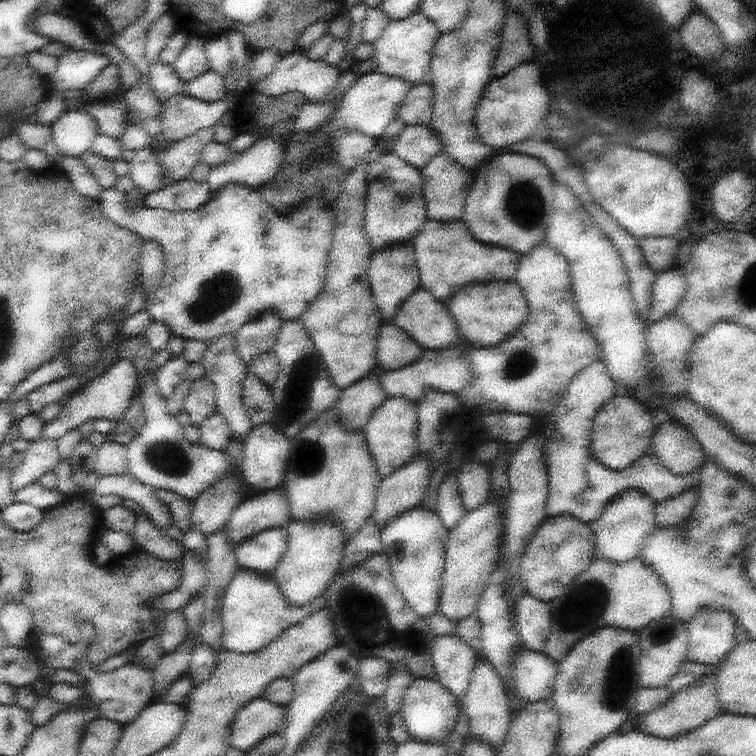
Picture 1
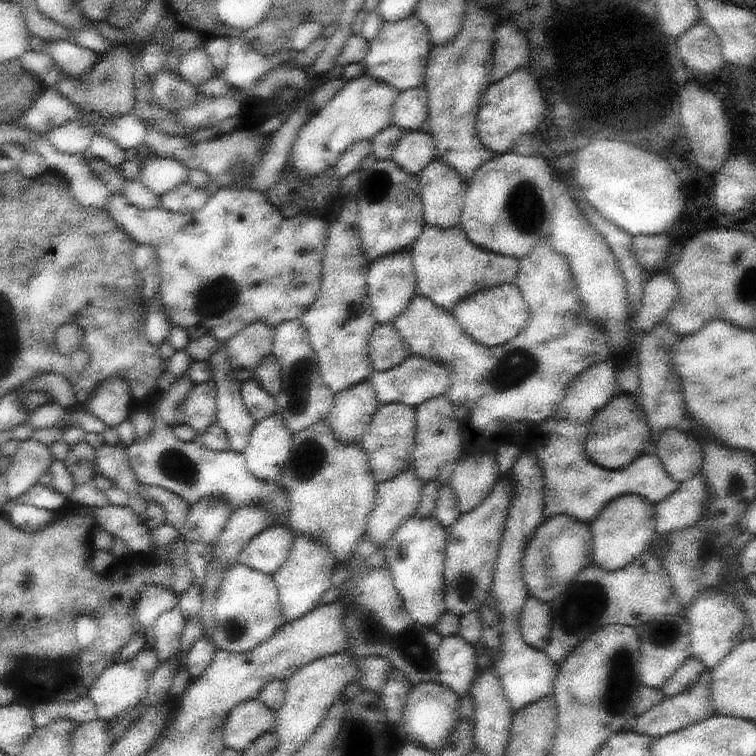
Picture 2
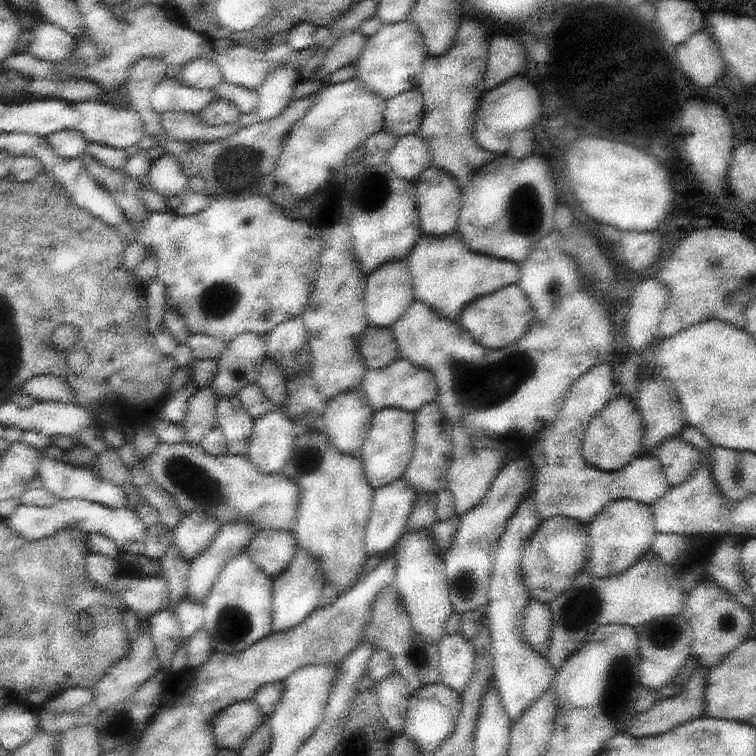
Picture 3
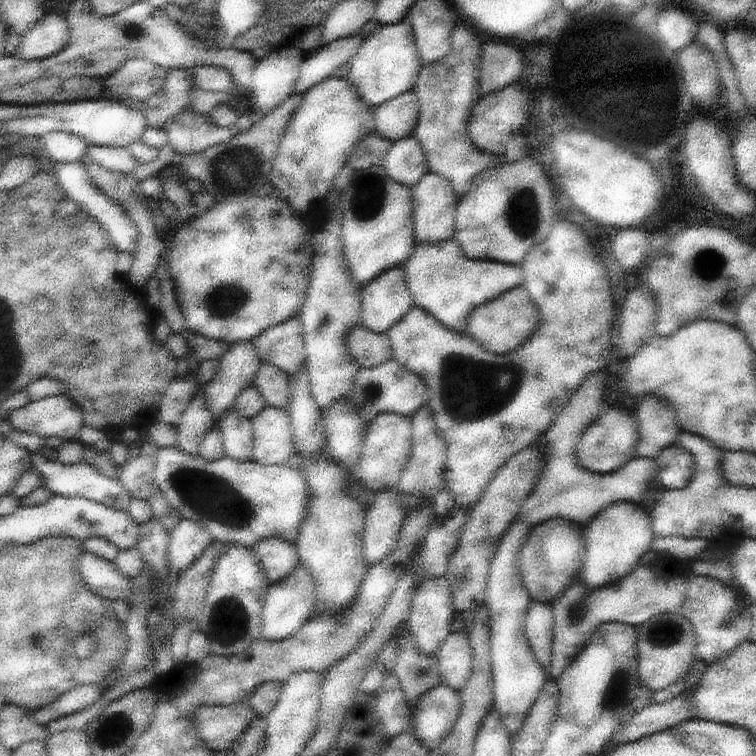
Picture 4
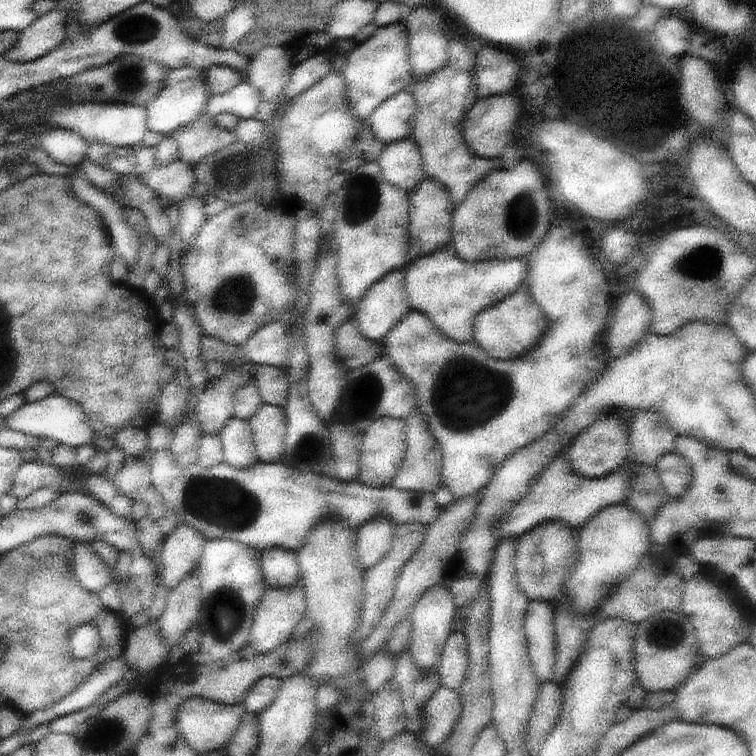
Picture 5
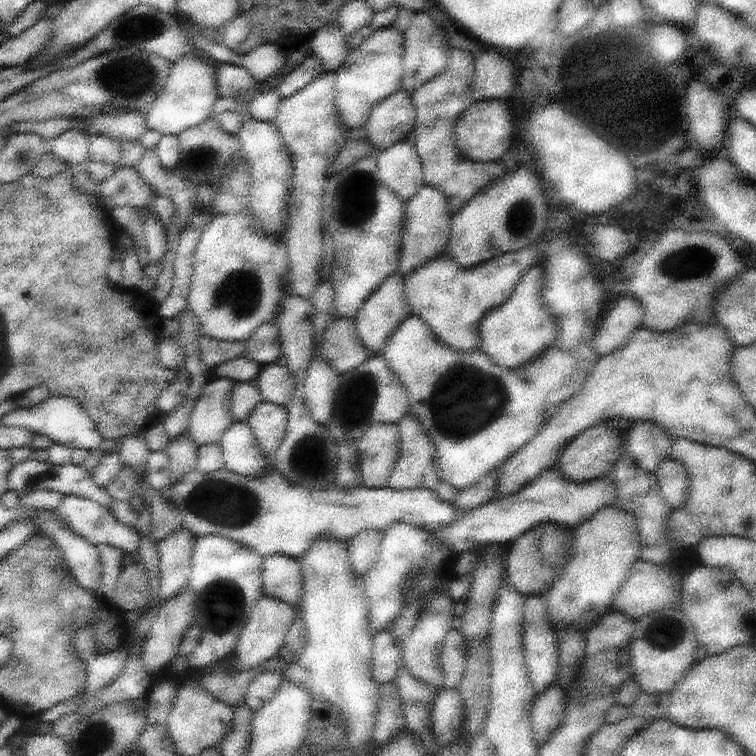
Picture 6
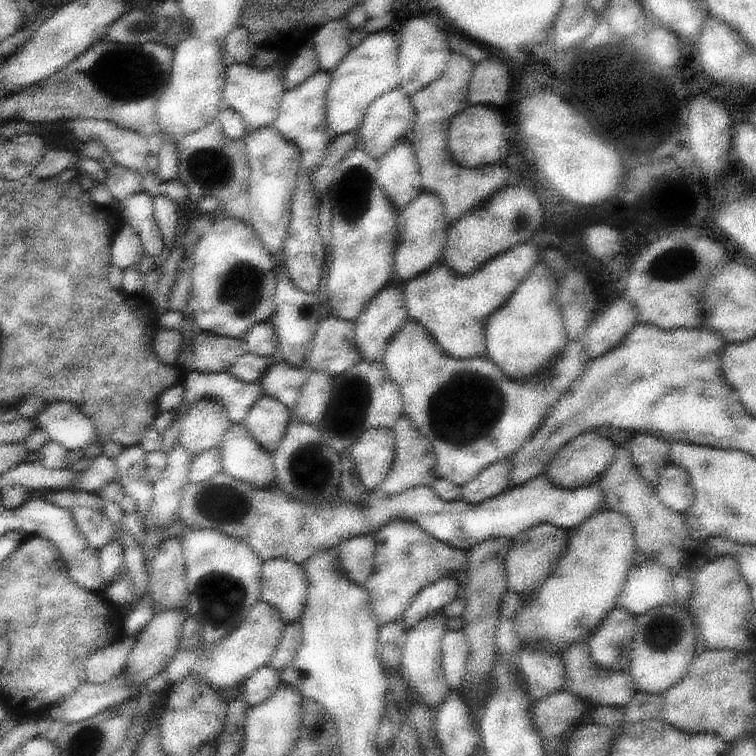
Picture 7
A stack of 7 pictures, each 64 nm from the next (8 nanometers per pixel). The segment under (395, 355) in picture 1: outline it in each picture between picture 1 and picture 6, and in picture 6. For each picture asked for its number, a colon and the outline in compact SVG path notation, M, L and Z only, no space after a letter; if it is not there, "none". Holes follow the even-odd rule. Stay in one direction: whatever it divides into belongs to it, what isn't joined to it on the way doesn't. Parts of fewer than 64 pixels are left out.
2: M377 324L375 334L371 336L371 366L375 372L389 372L399 362L411 358L411 348L403 340L403 336L395 330L393 324Z
3: M367 328L359 340L359 352L369 370L381 370L401 360L399 346L391 328Z
4: M359 326L353 330L349 338L351 354L357 360L357 364L363 368L379 368L391 360L395 360L395 350L391 344L389 334L379 334L371 328Z
5: M349 318L335 330L335 352L349 370L367 366L387 356L385 344L365 338L359 320L355 318Z
6: M335 318L327 332L323 334L321 358L325 358L341 376L353 368L363 366L371 356L371 350L365 348L355 318Z

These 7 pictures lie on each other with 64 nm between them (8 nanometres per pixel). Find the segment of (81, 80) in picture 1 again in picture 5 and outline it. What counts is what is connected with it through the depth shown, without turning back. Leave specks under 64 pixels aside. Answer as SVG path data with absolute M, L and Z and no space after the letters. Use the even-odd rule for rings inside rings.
M53 10L37 18L27 30L21 32L23 40L19 40L13 46L13 52L9 52L9 58L19 62L29 62L53 52L67 40L69 36L67 24L69 24L69 12Z

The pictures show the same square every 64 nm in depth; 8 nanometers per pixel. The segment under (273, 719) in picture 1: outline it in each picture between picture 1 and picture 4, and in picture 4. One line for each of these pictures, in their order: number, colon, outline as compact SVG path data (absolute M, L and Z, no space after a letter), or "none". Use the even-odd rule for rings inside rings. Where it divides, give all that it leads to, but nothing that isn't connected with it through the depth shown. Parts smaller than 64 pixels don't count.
2: M243 702L227 716L227 728L223 732L229 750L245 752L265 732L275 732L277 710L267 708L263 702Z
3: M239 702L219 712L215 718L215 736L221 750L241 752L249 736L259 730L259 726L269 720L255 702Z
4: M241 702L235 706L217 706L217 708L199 708L197 712L197 734L207 740L209 748L217 754L235 752L251 728L251 724L259 718L253 704Z

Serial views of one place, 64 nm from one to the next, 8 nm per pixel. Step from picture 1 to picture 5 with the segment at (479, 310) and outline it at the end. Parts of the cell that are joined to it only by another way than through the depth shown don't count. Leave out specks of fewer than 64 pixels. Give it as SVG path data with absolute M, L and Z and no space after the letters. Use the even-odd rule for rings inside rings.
M523 282L523 284L519 284L519 290L513 292L511 296L507 296L503 302L479 312L479 316L475 318L473 342L493 360L499 360L499 358L513 360L513 356L523 354L525 348L531 348L541 338L543 330L547 332L545 326L547 326L547 316L533 302L527 282Z

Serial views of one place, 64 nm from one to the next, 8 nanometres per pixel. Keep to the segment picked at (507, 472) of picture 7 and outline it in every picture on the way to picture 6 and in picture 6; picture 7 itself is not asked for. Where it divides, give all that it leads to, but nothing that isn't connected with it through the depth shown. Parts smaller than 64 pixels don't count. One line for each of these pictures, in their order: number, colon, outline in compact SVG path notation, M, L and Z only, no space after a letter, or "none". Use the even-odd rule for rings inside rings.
6: M491 472L491 474L487 474L487 476L481 476L475 484L467 486L465 490L461 490L455 506L457 506L461 512L473 510L473 508L477 508L477 506L483 506L485 502L493 500L497 488L499 488L499 472Z

